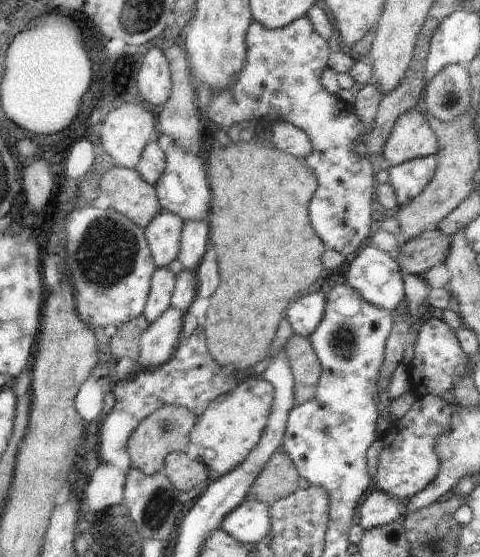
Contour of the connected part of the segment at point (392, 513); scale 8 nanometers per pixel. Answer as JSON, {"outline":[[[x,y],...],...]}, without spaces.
{"outline":[[[374,490],[363,497],[360,510],[356,513],[360,518],[359,525],[368,530],[401,519],[403,507],[392,495]]]}

